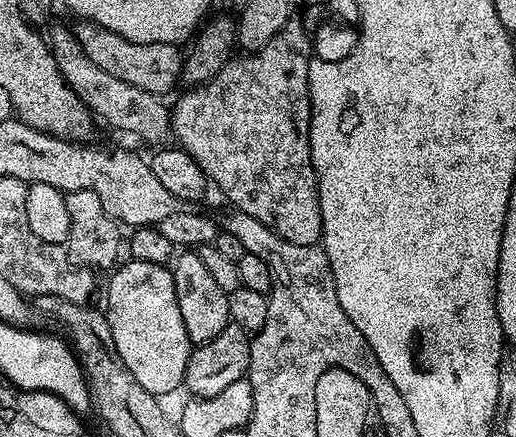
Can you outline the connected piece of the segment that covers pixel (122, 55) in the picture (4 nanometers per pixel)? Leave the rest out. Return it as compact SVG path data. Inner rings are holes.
M84 19L79 22L80 26L75 26L74 32L82 51L102 71L130 83L134 87L142 87L142 91L150 91L157 95L165 95L182 81L184 72L185 54L180 45L170 43L134 43L110 31L103 29L100 25L95 25L92 21Z

